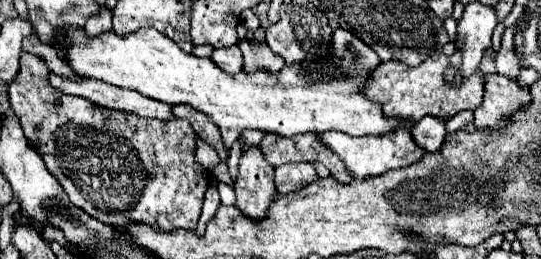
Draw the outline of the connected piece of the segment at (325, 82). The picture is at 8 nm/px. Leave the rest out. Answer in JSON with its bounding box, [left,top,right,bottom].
[56,27,402,151]

